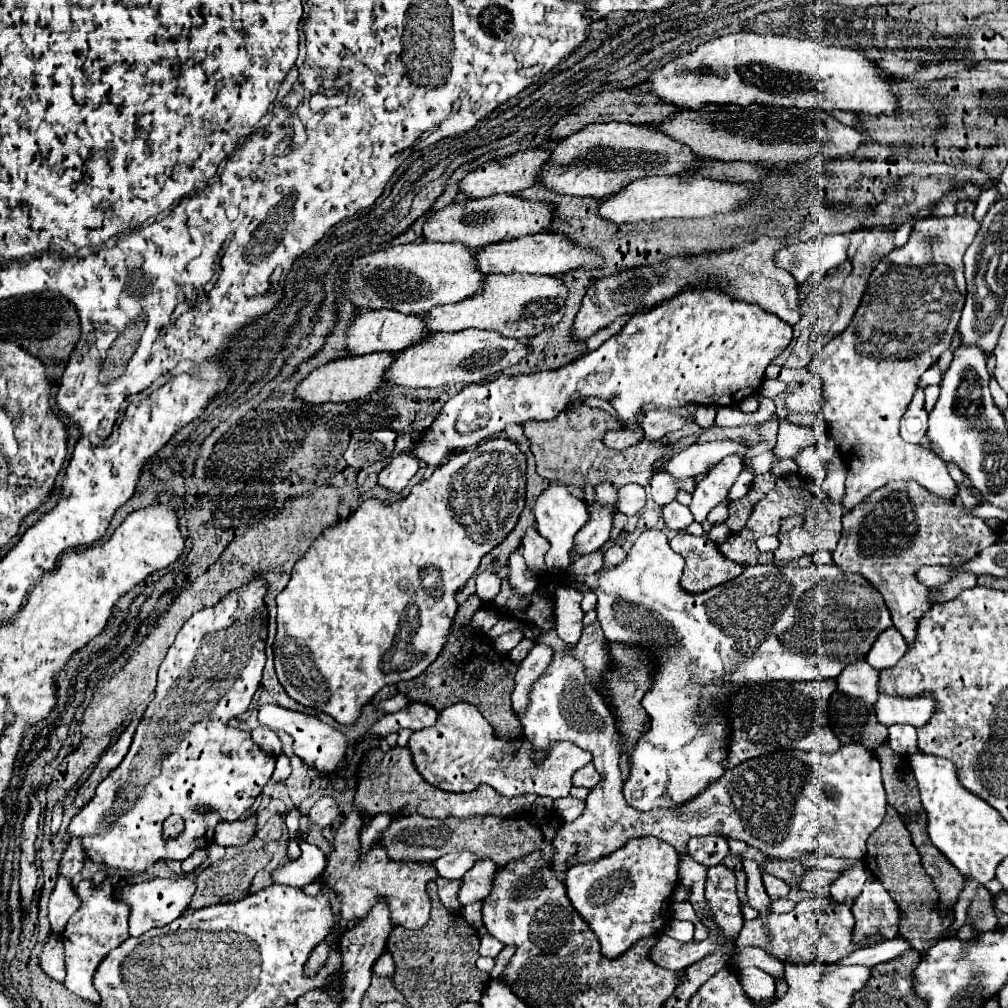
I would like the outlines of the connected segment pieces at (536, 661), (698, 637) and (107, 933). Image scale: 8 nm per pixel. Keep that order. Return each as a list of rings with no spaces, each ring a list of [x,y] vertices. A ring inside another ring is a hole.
[[[535,644],[529,656],[521,662],[517,676],[515,676],[515,690],[511,694],[513,700],[513,712],[517,716],[523,716],[529,706],[529,692],[531,686],[541,678],[541,674],[549,668],[553,658],[553,650],[547,644]]]
[[[645,530],[639,536],[639,540],[633,544],[633,548],[629,550],[627,562],[623,562],[621,566],[611,566],[601,576],[599,574],[577,576],[575,582],[579,588],[595,590],[595,594],[599,598],[597,620],[600,622],[602,630],[611,630],[611,634],[605,634],[605,638],[609,642],[631,646],[631,648],[643,648],[655,658],[655,670],[651,674],[651,688],[643,696],[643,704],[641,704],[651,720],[651,728],[645,730],[633,746],[633,754],[629,758],[629,776],[623,782],[623,796],[625,798],[647,798],[647,788],[657,788],[657,794],[665,794],[665,802],[673,802],[673,808],[679,808],[685,802],[691,802],[693,798],[697,798],[711,782],[717,782],[725,774],[725,762],[729,758],[729,746],[731,746],[731,700],[737,692],[751,688],[755,684],[767,684],[767,682],[777,682],[777,680],[813,682],[813,680],[821,680],[821,678],[837,678],[847,664],[865,658],[867,652],[871,650],[873,642],[877,640],[877,636],[883,630],[887,630],[889,626],[893,626],[893,622],[891,622],[889,610],[887,610],[881,594],[863,576],[851,574],[851,572],[841,572],[835,566],[809,564],[803,568],[783,568],[783,566],[775,566],[775,564],[749,565],[745,567],[745,572],[741,576],[737,576],[725,584],[719,584],[715,588],[709,588],[703,594],[691,594],[681,586],[681,568],[683,566],[681,566],[681,562],[677,564],[675,558],[679,558],[679,554],[675,554],[669,548],[669,540],[663,532]],[[699,700],[705,702],[705,708],[699,706]]]
[[[107,876],[99,886],[95,886],[91,880],[81,880],[75,888],[81,908],[69,918],[65,932],[63,932],[63,944],[65,944],[65,986],[79,998],[85,998],[93,1004],[99,1004],[99,994],[95,992],[91,980],[99,966],[99,962],[107,956],[109,950],[119,946],[123,940],[129,938],[127,932],[127,916],[129,906],[125,902],[119,902],[111,892],[111,878]]]

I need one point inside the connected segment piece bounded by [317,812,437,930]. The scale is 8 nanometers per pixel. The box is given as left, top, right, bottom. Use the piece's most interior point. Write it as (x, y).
(358, 882)

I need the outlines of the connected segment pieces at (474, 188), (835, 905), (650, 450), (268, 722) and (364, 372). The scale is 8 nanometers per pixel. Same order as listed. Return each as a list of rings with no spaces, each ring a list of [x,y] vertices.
[[[531,148],[525,152],[517,152],[511,156],[505,156],[501,160],[491,160],[485,162],[481,168],[467,172],[467,176],[459,182],[461,186],[461,194],[467,196],[469,200],[477,200],[483,196],[493,196],[493,194],[511,194],[511,192],[519,192],[525,190],[529,186],[537,184],[537,174],[541,170],[541,166],[545,164],[545,160],[549,158],[547,150],[539,150],[539,148]]]
[[[805,898],[795,910],[787,914],[769,914],[767,918],[755,918],[743,922],[743,928],[735,940],[737,946],[761,946],[781,962],[823,962],[835,964],[861,946],[853,942],[855,918],[851,902],[833,902],[831,898]]]
[[[577,402],[549,422],[529,420],[527,424],[523,424],[523,432],[535,456],[537,472],[547,480],[559,480],[565,486],[581,486],[583,482],[595,486],[601,480],[611,480],[615,486],[625,486],[631,482],[645,486],[653,466],[659,458],[667,458],[669,450],[659,446],[659,442],[647,440],[639,442],[637,446],[631,446],[627,452],[611,450],[603,444],[603,434],[607,430],[617,430],[619,426],[619,420],[609,412],[601,408],[589,408],[587,404]]]
[[[263,704],[263,706],[259,708],[257,718],[259,718],[259,724],[261,724],[261,726],[267,726],[267,728],[271,728],[271,730],[285,730],[285,732],[293,738],[293,752],[295,752],[299,758],[303,758],[305,764],[317,766],[319,770],[323,770],[323,772],[327,772],[327,774],[335,772],[337,764],[339,764],[339,762],[343,760],[343,756],[345,756],[347,738],[345,738],[339,730],[327,726],[325,722],[321,722],[321,720],[315,718],[315,716],[309,716],[309,714],[303,714],[303,712],[295,712],[295,710],[283,708],[283,706],[279,706],[279,704]]]
[[[379,352],[379,354],[345,356],[339,360],[331,360],[311,370],[309,376],[297,384],[295,398],[311,406],[325,404],[325,402],[351,402],[351,400],[365,398],[375,390],[379,390],[379,386],[383,384],[383,370],[391,364],[391,358],[393,358],[391,352]]]

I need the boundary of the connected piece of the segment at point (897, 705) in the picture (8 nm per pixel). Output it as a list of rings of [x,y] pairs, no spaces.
[[[879,694],[877,698],[877,720],[885,726],[909,724],[915,728],[926,724],[935,710],[935,700],[931,694],[923,698],[891,698],[889,694]]]

